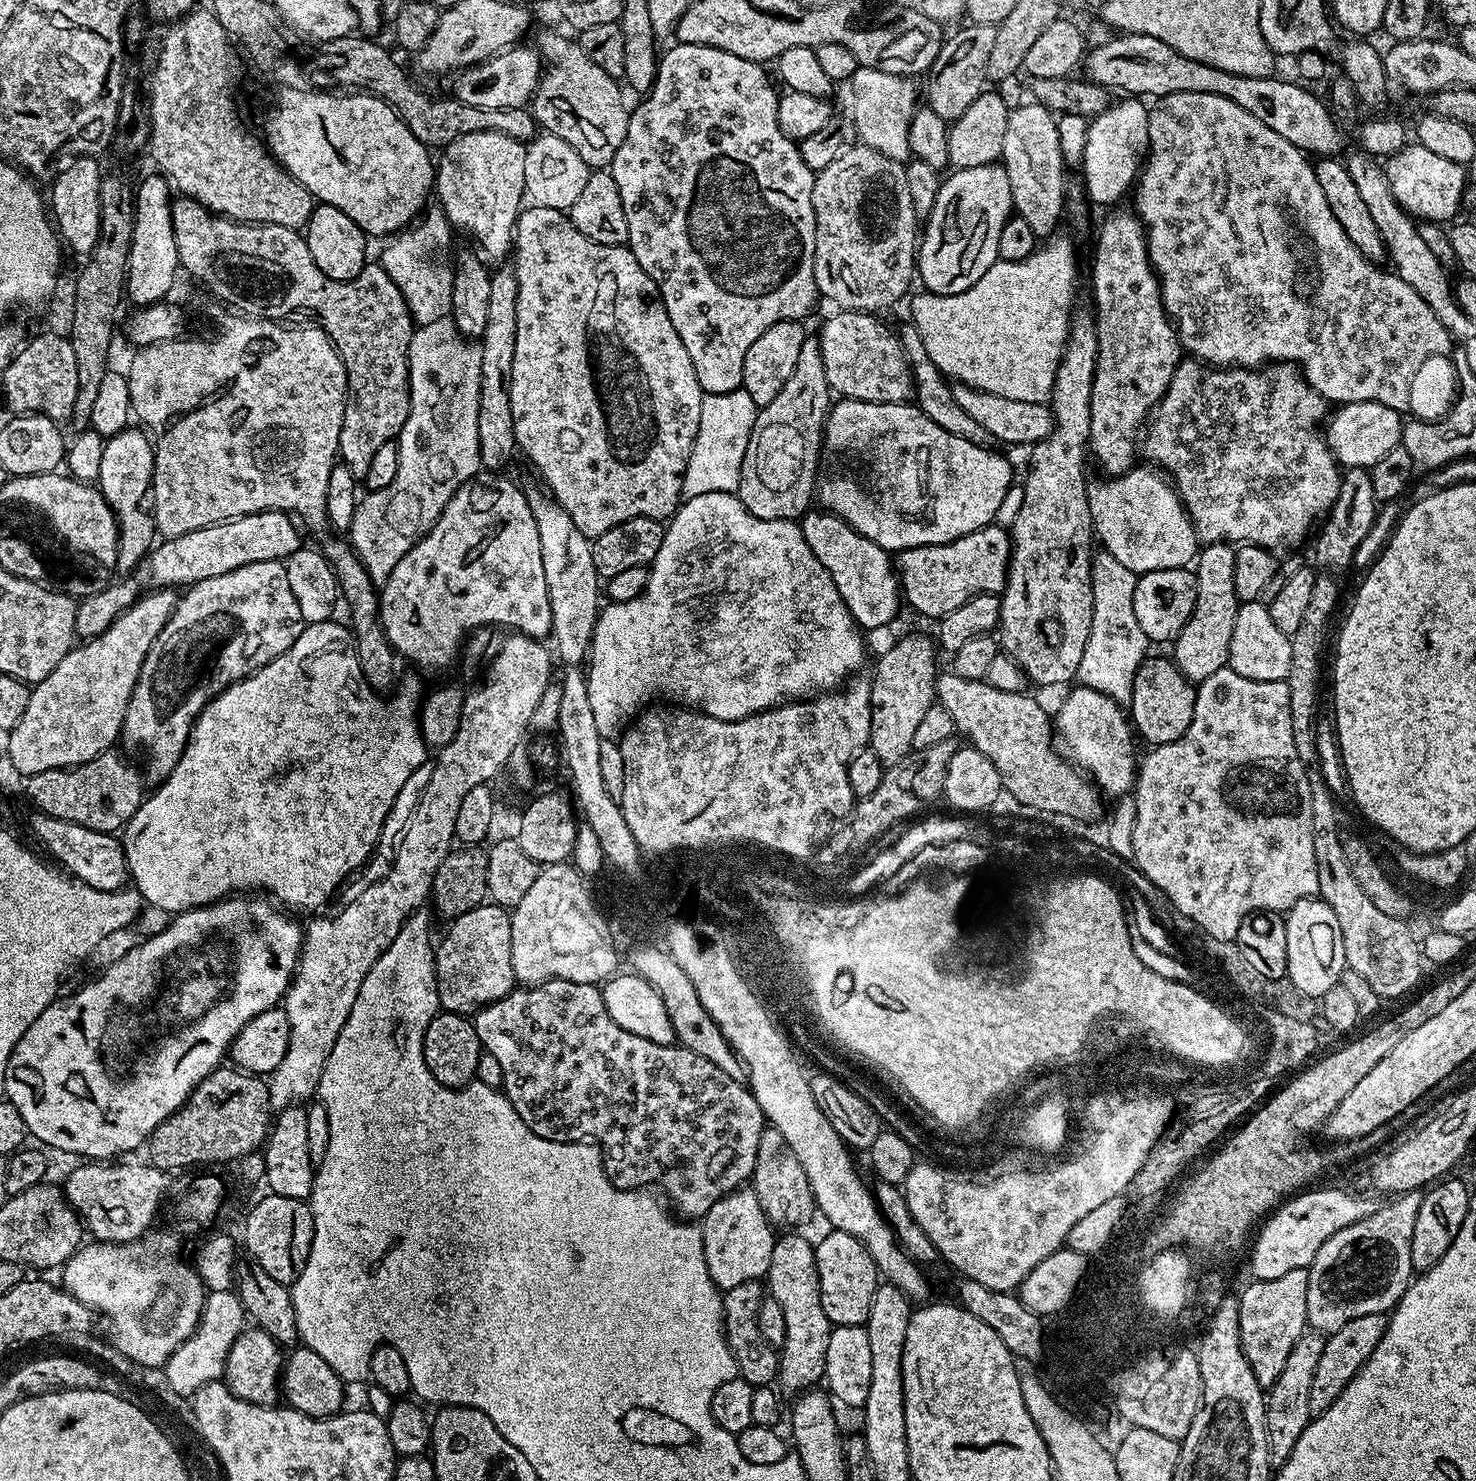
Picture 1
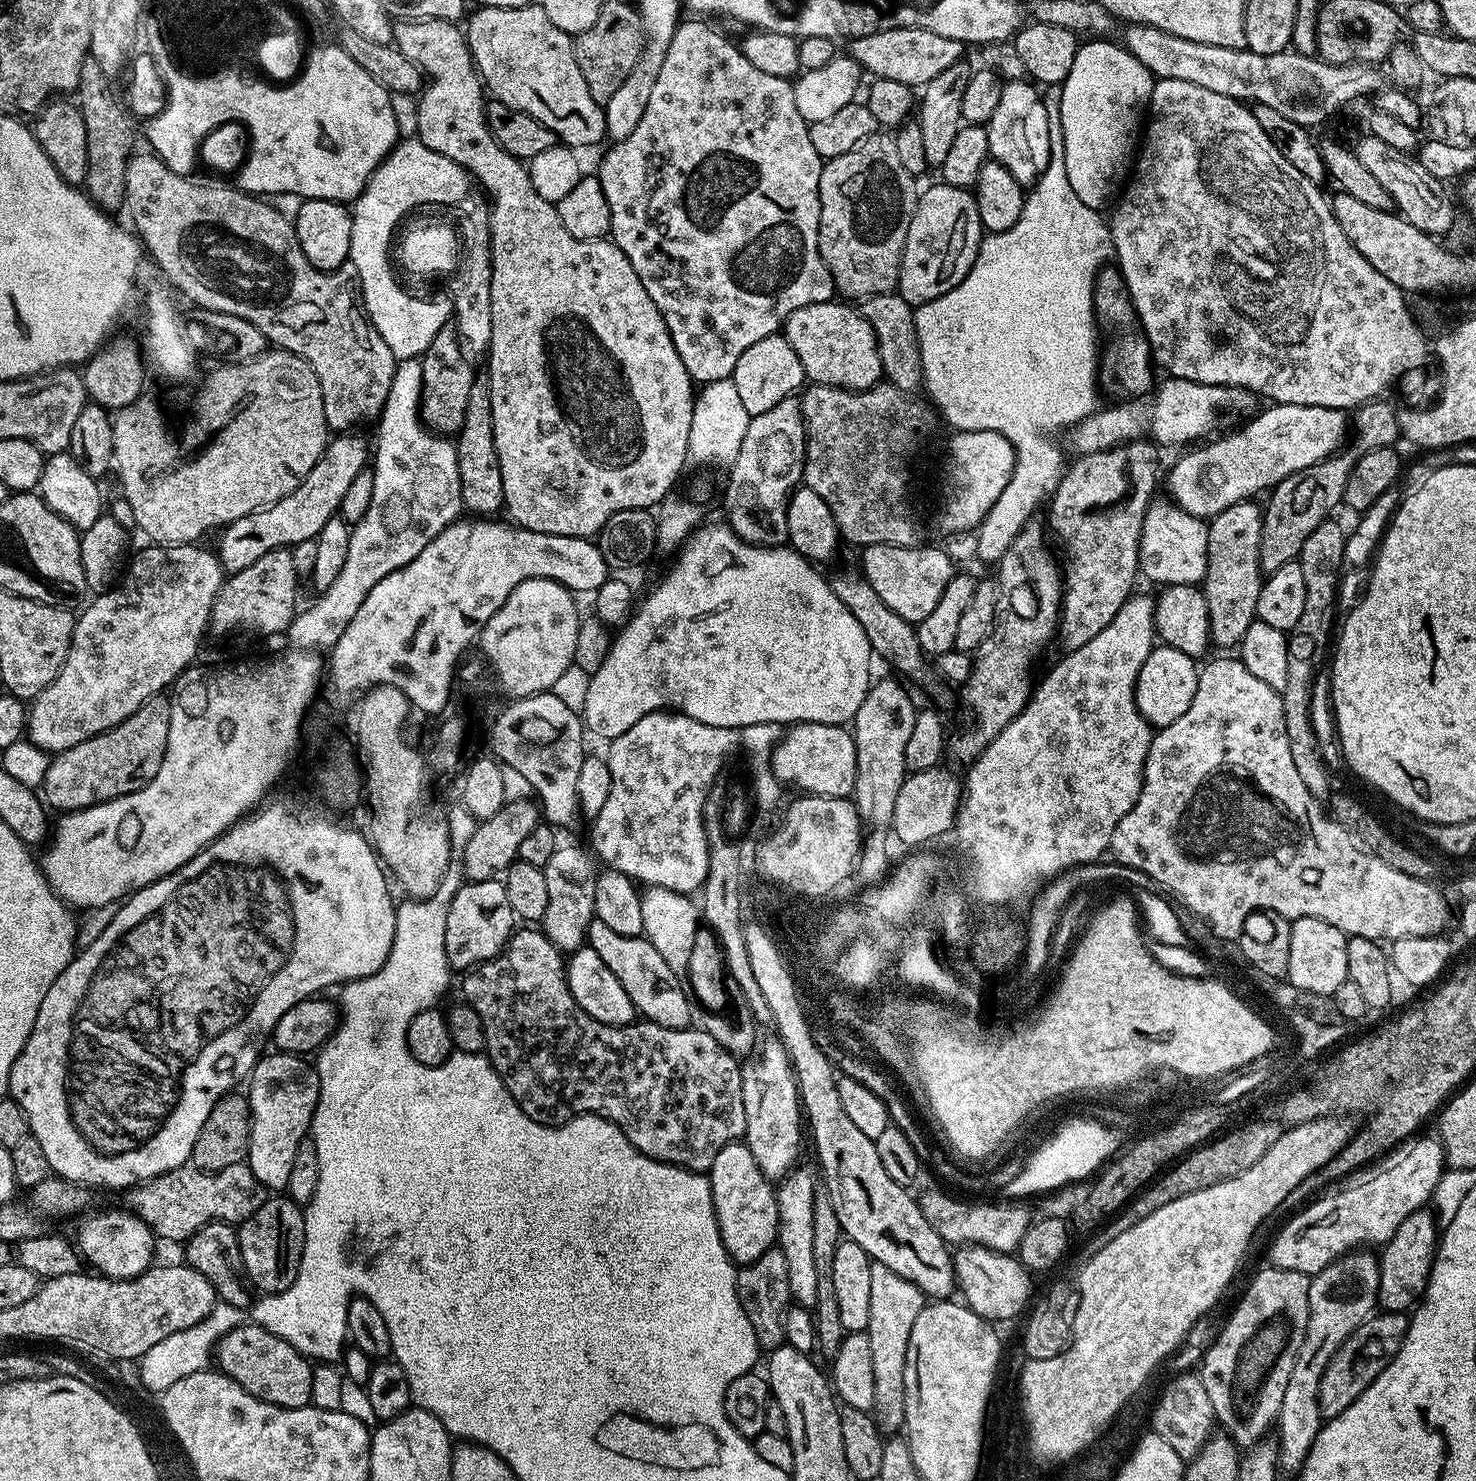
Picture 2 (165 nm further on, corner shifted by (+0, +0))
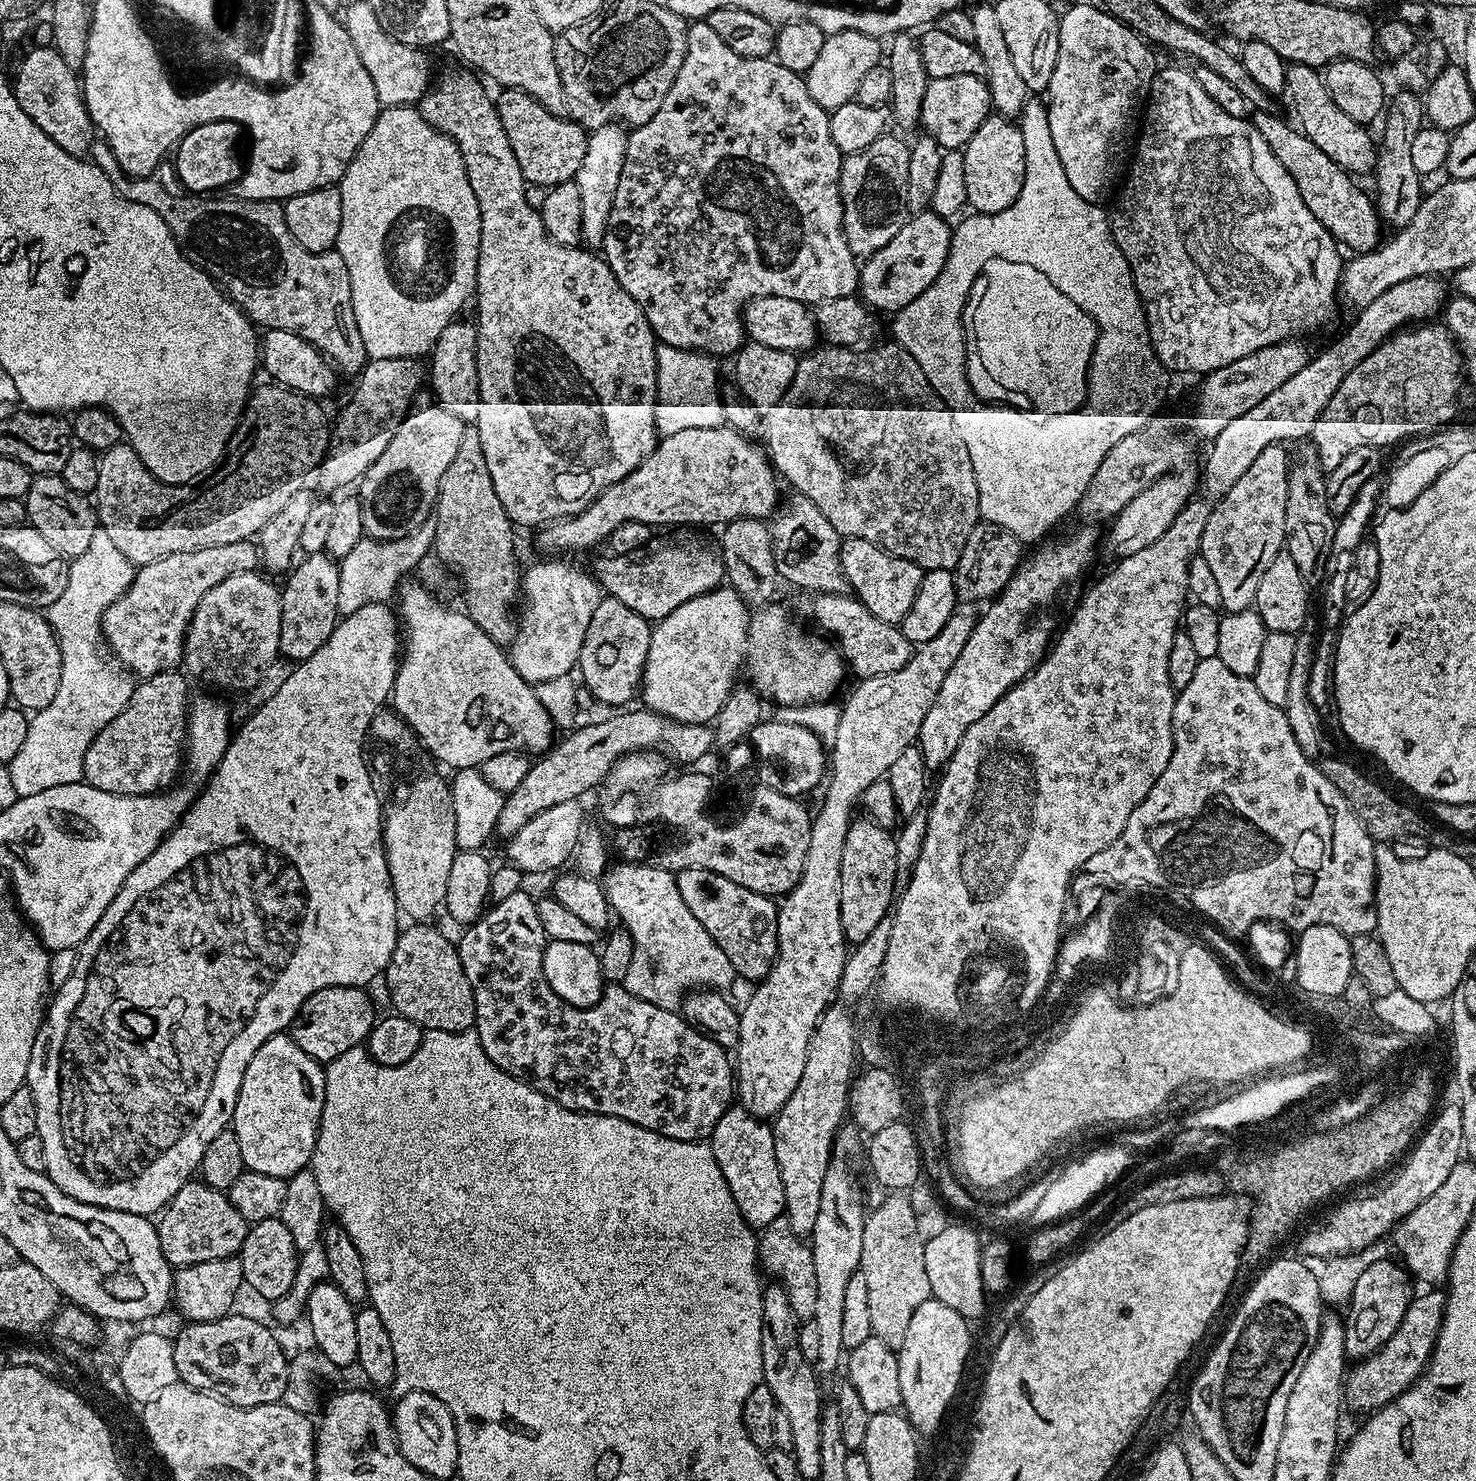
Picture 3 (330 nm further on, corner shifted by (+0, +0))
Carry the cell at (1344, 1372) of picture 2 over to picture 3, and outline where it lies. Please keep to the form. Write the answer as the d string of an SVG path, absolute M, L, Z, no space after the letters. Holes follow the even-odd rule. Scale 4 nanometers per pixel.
M1424 1290L1410 1302L1406 1314L1402 1314L1402 1322L1398 1322L1398 1330L1390 1334L1390 1338L1374 1354L1364 1360L1357 1360L1347 1369L1344 1378L1343 1403L1357 1408L1363 1414L1371 1414L1386 1406L1394 1398L1402 1395L1413 1382L1424 1372L1432 1351L1436 1348L1438 1330L1444 1317L1443 1291Z

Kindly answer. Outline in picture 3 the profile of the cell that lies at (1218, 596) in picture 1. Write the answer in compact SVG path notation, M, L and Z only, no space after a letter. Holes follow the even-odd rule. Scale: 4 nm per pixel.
M1271 444L1254 458L1254 466L1230 486L1230 490L1212 505L1212 513L1206 522L1206 530L1202 530L1198 555L1210 566L1214 579L1218 581L1218 598L1220 608L1225 613L1247 612L1256 603L1258 582L1262 582L1262 574L1266 574L1270 562L1285 547L1284 531L1286 530L1286 498L1288 497L1288 469L1290 452L1287 447Z

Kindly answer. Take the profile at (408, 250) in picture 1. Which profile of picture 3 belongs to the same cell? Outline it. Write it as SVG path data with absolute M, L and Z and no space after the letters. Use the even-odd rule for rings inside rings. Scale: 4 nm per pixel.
M385 107L346 166L338 187L342 194L342 226L338 230L335 251L339 252L342 262L346 262L346 270L350 274L354 318L358 322L358 334L362 334L362 346L366 346L368 359L420 358L423 352L424 355L431 353L442 330L457 319L456 311L476 295L482 222L478 198L474 198L474 190L470 190L470 178L466 178L466 166L458 146L427 124L415 107ZM408 204L428 204L428 208L444 212L444 216L452 220L452 228L456 228L456 244L472 244L472 264L456 264L456 280L448 284L448 292L444 292L444 296L436 296L436 300L428 300L428 304L416 304L416 300L404 300L400 292L392 292L392 284L388 284L388 276L384 276L384 264L380 264L380 236L384 236L388 220L392 220L400 208L408 208Z

